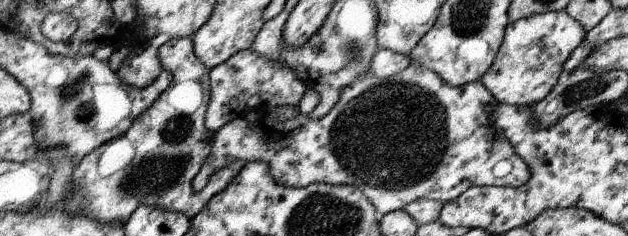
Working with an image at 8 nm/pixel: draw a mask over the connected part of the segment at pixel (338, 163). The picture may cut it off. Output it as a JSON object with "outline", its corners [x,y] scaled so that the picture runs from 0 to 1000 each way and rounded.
{"outline":[[[667,267],[653,275],[653,284],[648,284],[640,309],[616,331],[600,331],[581,314],[546,377],[546,403],[543,403],[537,445],[530,453],[529,470],[519,496],[511,496],[511,504],[495,504],[495,496],[486,492],[484,483],[475,483],[457,508],[444,508],[432,487],[432,496],[422,504],[420,521],[414,525],[390,496],[360,517],[358,530],[342,564],[338,597],[338,657],[331,665],[331,691],[318,720],[307,767],[307,784],[311,801],[317,809],[325,801],[326,784],[331,784],[331,771],[346,725],[363,708],[366,695],[379,678],[393,691],[414,678],[436,708],[438,737],[451,758],[457,792],[486,797],[497,780],[568,792],[578,822],[584,826],[602,898],[604,919],[610,919],[616,911],[616,903],[631,890],[643,890],[651,860],[662,847],[680,843],[701,847],[705,860],[715,856],[717,847],[725,847],[728,835],[732,835],[753,788],[801,788],[804,801],[826,797],[836,788],[844,767],[847,750],[846,708],[842,708],[841,691],[836,686],[826,653],[822,653],[822,631],[817,623],[815,606],[803,585],[803,572],[795,581],[795,559],[779,530],[780,500],[791,445],[795,445],[795,436],[790,428],[790,415],[785,411],[783,394],[768,343],[756,343],[752,356],[721,373],[715,364],[713,352],[709,352],[699,318],[667,275]]]}

